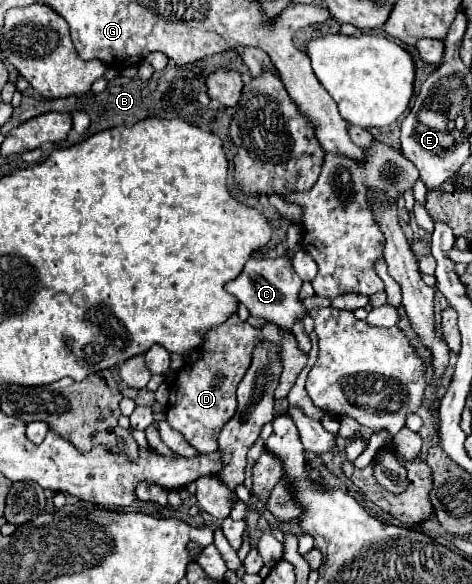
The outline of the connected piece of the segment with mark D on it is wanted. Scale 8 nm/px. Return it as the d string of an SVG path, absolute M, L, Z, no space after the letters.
M236 314L226 320L222 326L214 326L202 334L202 356L196 362L186 362L178 374L174 384L170 386L170 402L166 408L166 418L174 430L178 430L198 452L210 454L216 450L216 440L222 426L236 412L236 386L242 380L244 372L250 366L250 356L254 344L264 338L274 344L282 344L282 376L276 388L276 400L286 398L290 388L296 382L296 376L306 366L308 356L302 354L296 346L296 338L292 332L278 332L274 324L266 324L262 330L252 328L248 322L242 322Z

